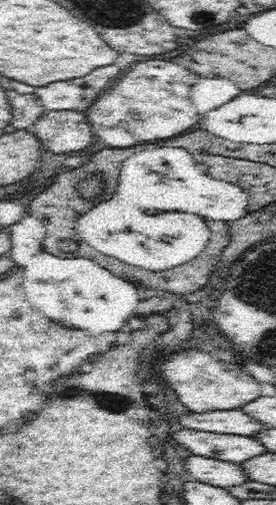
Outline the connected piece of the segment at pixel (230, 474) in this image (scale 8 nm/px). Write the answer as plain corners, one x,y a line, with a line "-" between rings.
189,456
187,470
193,478
207,482
207,484
221,486
221,488
239,486
239,484
247,482
247,476
241,472
241,468
237,464
221,462
221,460
213,460
213,458

